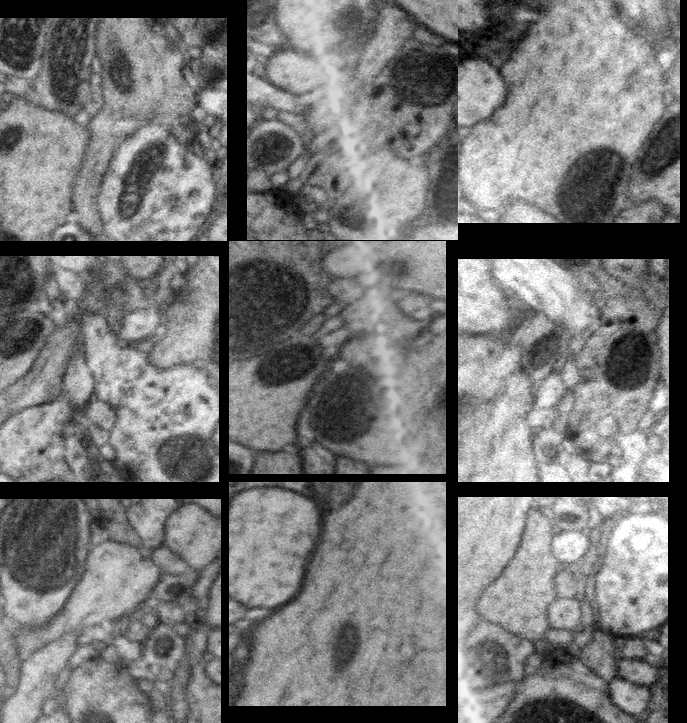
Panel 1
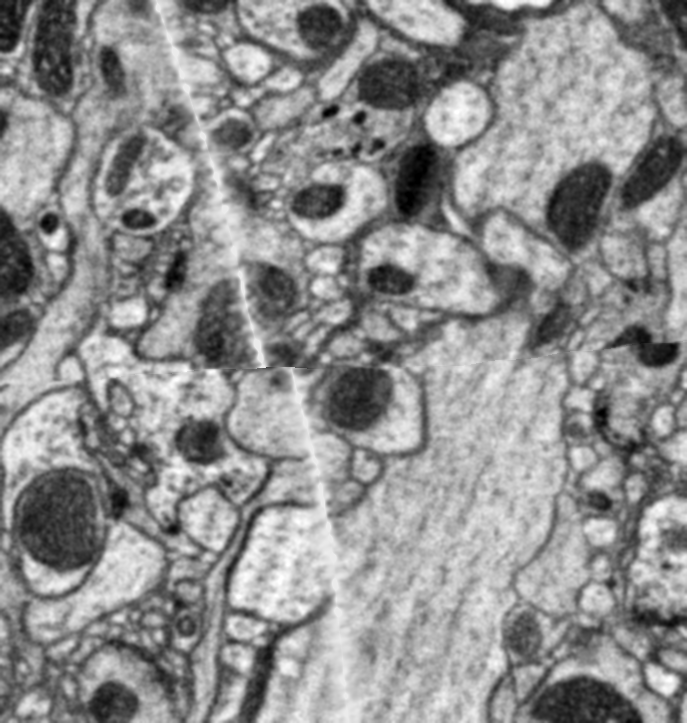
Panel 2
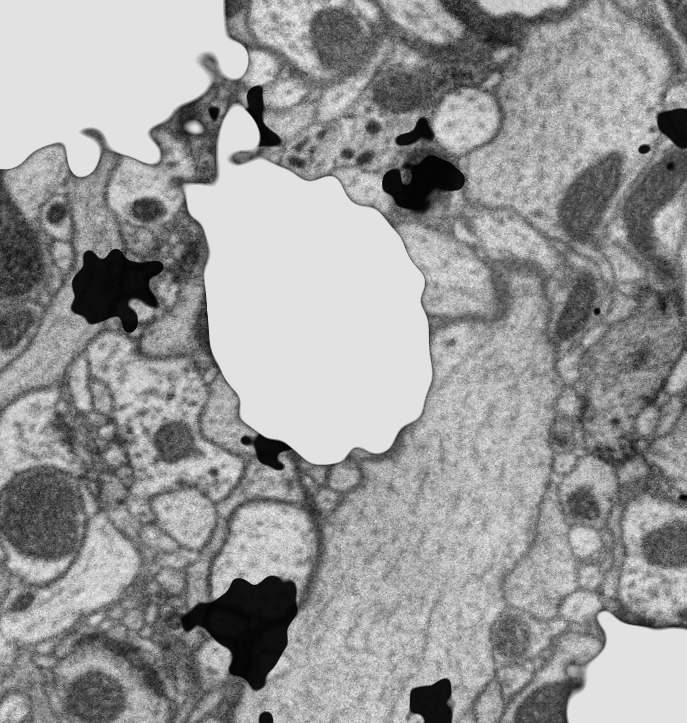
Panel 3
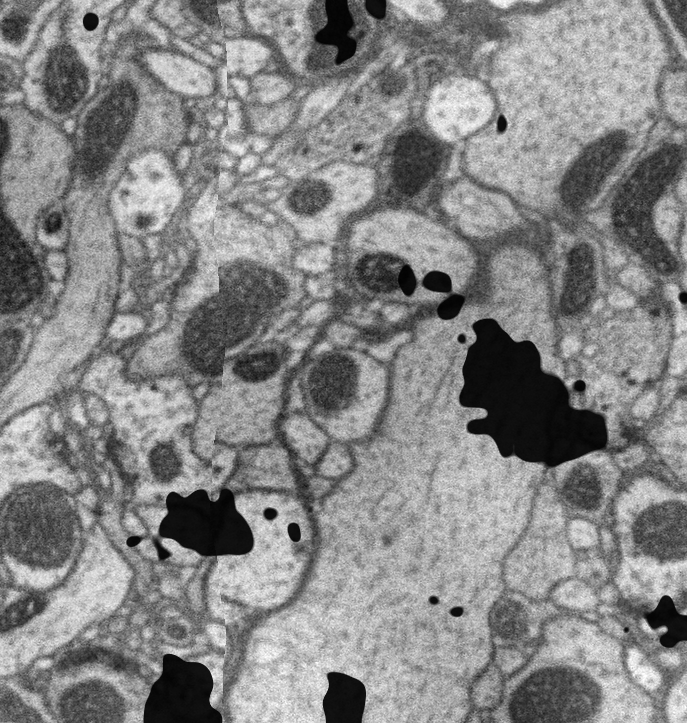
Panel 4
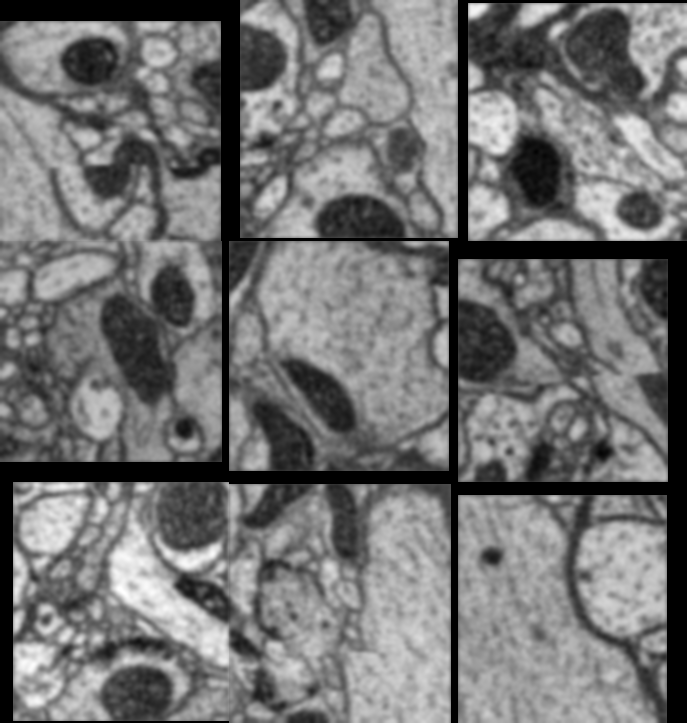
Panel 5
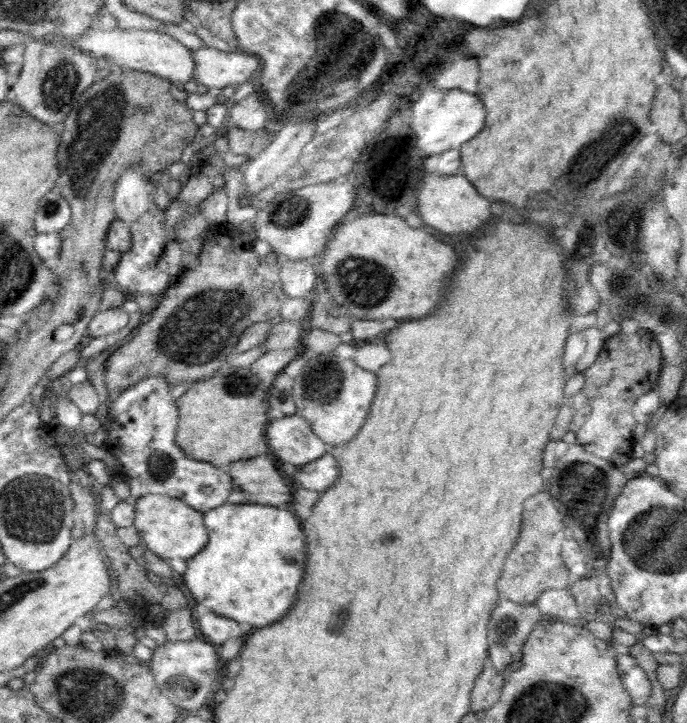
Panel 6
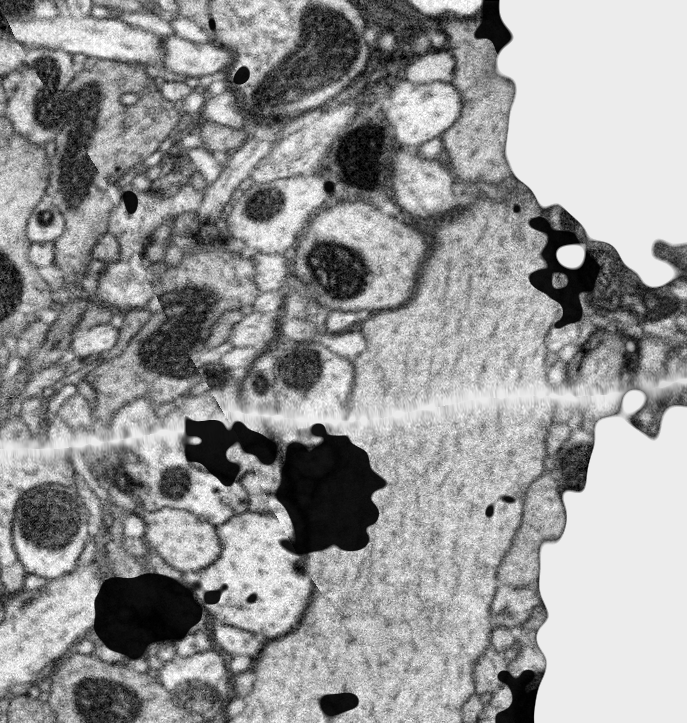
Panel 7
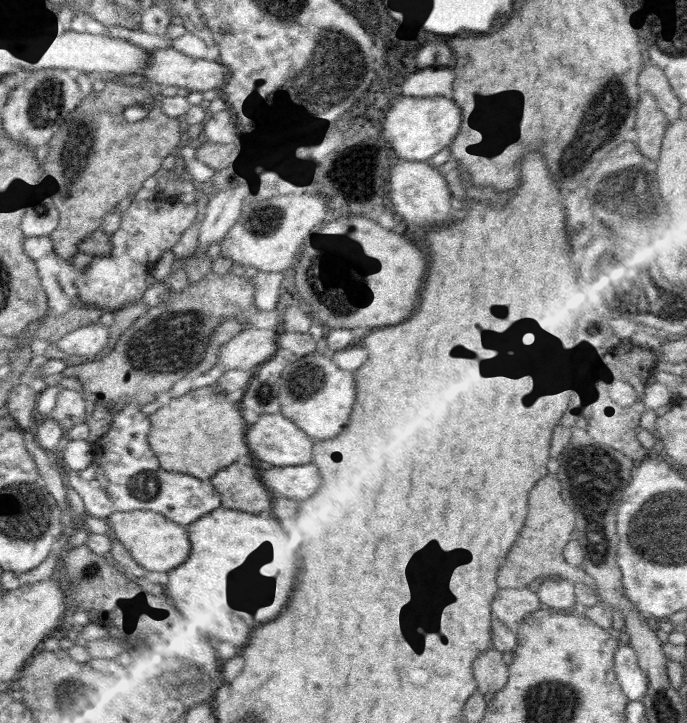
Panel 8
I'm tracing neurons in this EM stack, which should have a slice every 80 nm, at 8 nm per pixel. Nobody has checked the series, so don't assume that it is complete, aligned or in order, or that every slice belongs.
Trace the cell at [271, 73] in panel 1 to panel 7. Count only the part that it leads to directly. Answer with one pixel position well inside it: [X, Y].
[181, 57]

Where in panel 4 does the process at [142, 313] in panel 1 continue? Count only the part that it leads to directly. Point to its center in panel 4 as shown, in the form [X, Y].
[128, 327]

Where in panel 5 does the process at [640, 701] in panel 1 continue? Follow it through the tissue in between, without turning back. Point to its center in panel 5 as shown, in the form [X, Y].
[270, 199]

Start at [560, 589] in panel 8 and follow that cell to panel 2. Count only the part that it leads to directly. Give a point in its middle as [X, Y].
[597, 599]

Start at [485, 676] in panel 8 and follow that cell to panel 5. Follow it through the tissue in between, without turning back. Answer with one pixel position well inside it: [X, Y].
[422, 214]

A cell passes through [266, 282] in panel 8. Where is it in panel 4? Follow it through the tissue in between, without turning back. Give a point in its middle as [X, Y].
[316, 259]

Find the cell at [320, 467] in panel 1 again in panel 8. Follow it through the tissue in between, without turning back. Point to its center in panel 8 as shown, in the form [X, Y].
[274, 439]

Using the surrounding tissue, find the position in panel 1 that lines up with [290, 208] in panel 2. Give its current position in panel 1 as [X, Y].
[326, 220]

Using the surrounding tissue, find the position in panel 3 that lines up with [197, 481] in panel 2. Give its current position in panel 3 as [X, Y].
[182, 475]

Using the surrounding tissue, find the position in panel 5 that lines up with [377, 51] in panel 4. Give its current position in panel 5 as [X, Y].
[562, 64]

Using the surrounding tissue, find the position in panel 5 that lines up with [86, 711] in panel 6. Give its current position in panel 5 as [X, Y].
[140, 710]

